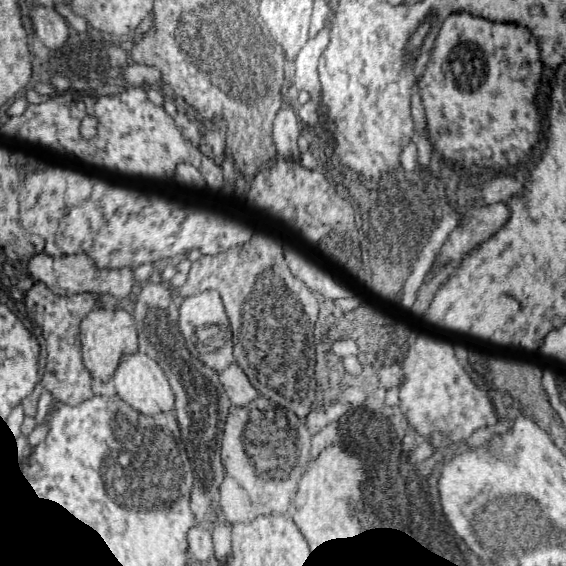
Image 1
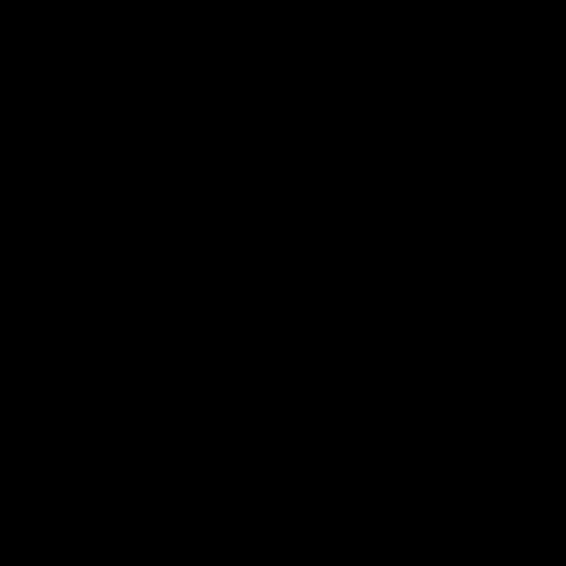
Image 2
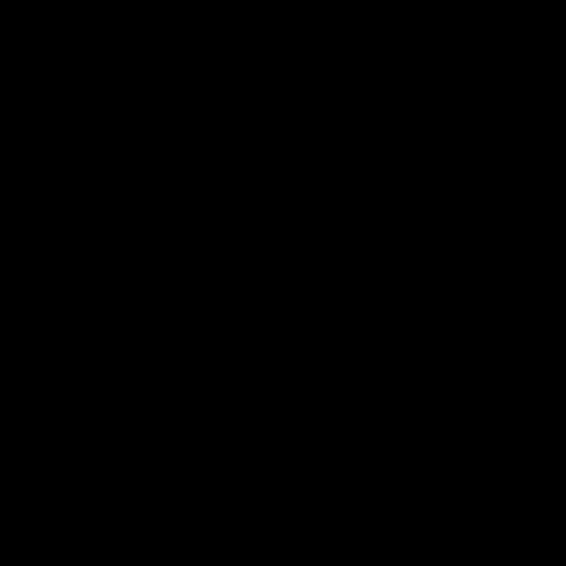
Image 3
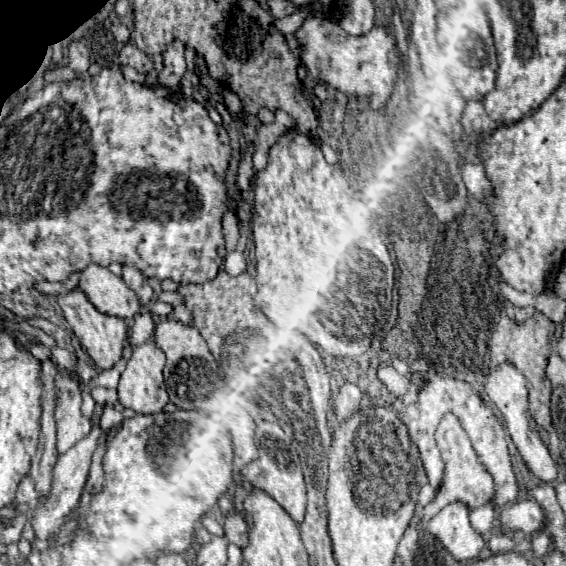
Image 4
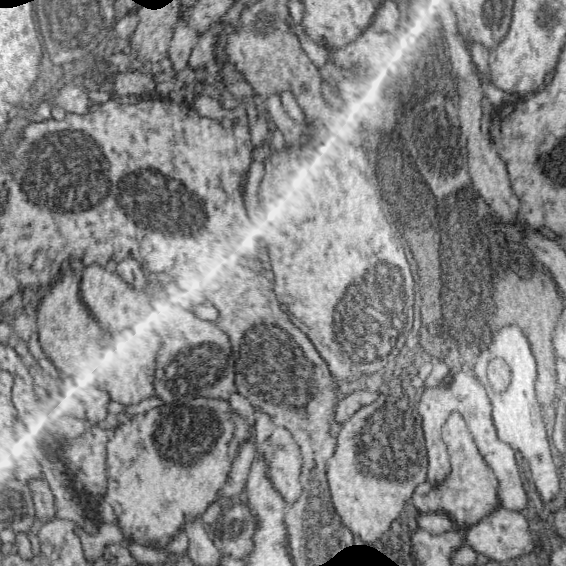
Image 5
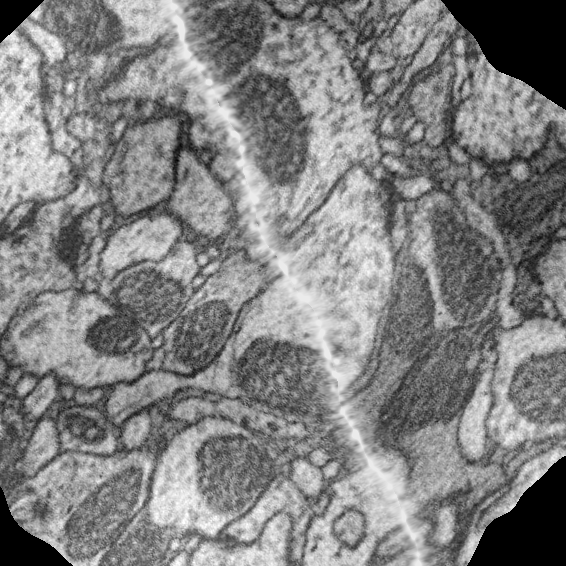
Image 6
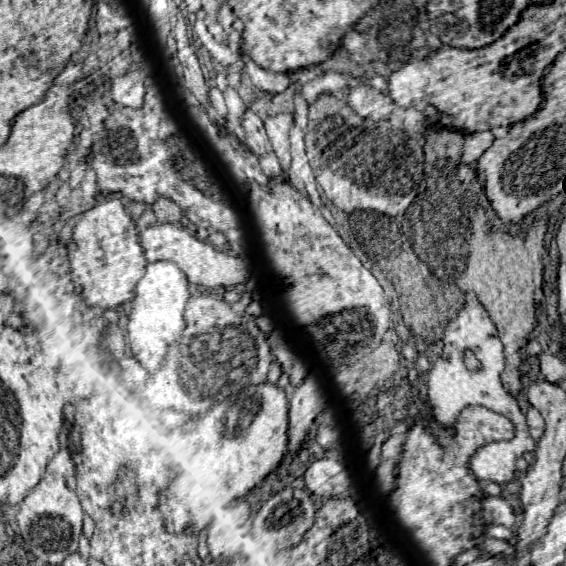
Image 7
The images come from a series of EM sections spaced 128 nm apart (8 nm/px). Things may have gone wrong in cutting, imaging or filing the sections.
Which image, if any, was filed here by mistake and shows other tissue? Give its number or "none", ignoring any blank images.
none

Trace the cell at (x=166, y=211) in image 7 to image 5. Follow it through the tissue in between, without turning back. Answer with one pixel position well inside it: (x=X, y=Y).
(x=131, y=270)

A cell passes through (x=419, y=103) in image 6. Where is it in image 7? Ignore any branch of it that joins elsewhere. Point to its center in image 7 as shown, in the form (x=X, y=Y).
(x=210, y=4)

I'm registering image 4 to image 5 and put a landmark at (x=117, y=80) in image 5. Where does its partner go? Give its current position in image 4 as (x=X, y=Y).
(x=123, y=58)

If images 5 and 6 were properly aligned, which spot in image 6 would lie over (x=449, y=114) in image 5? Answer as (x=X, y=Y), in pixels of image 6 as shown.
(x=494, y=275)

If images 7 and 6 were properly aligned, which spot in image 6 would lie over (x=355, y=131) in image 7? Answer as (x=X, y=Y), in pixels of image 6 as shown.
(x=466, y=234)

